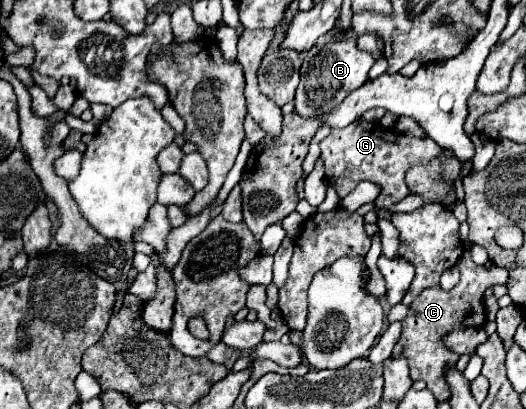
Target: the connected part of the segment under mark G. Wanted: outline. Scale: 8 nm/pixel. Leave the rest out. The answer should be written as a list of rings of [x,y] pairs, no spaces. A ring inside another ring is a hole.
[[[362,118],[354,120],[350,126],[342,130],[332,130],[322,142],[320,142],[326,176],[330,180],[330,186],[338,192],[340,198],[350,194],[358,182],[370,180],[382,186],[382,192],[376,200],[378,206],[392,206],[408,196],[408,186],[404,182],[406,170],[436,158],[442,150],[440,146],[430,138],[416,138],[408,134],[400,134],[391,129],[386,129],[378,122],[366,122]]]

